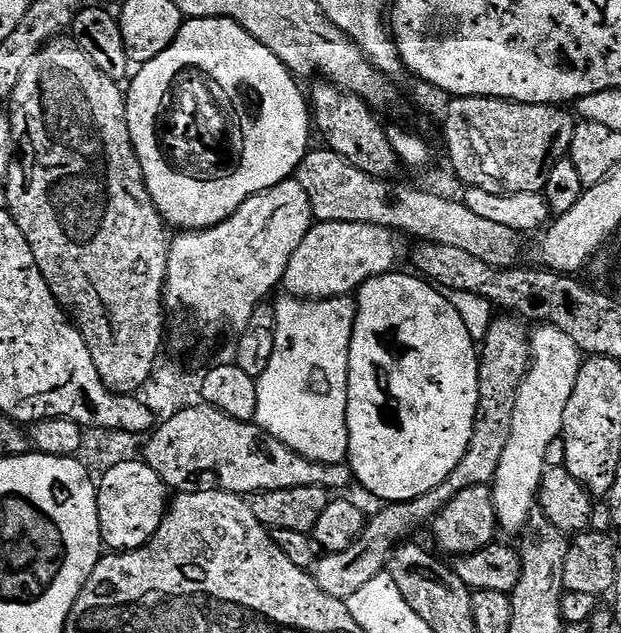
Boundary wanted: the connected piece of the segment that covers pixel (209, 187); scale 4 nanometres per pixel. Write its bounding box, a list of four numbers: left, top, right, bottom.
[125,18,311,232]

